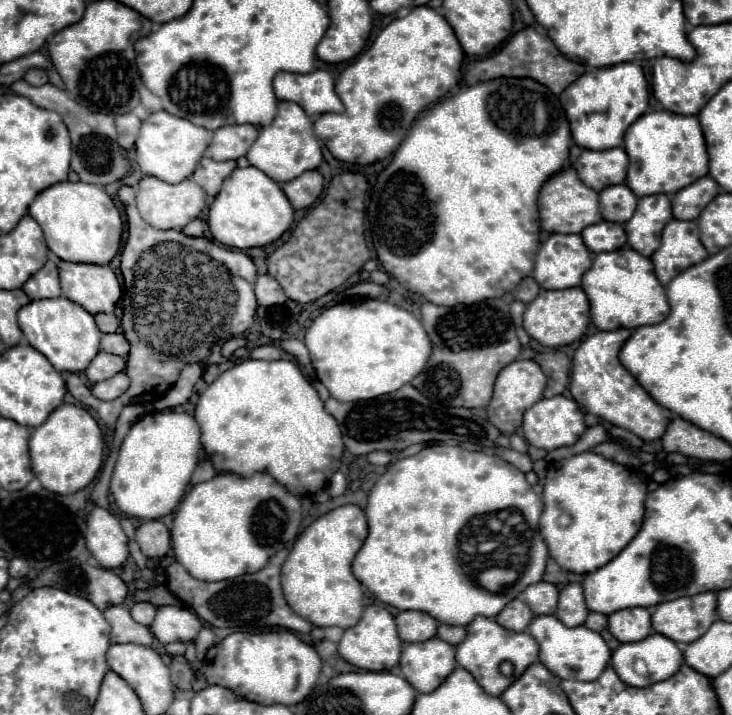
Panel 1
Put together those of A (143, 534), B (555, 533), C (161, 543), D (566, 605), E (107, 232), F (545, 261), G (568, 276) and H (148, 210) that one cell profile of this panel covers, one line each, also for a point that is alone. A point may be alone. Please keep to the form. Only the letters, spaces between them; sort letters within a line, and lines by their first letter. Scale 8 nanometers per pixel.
A C
B
D
E
F G
H

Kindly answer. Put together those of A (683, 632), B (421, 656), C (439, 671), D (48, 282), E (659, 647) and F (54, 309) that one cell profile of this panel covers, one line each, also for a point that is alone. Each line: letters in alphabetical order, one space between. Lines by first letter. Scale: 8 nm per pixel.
A
B C
D
E
F

